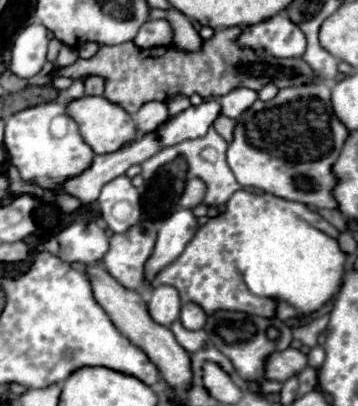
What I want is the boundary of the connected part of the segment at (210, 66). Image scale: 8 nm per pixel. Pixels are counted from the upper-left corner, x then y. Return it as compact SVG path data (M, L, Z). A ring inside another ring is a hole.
M242 27L218 29L212 39L204 41L200 53L180 53L174 47L156 47L142 51L132 41L114 47L100 47L92 59L76 59L70 67L56 67L56 77L80 79L88 75L100 75L106 79L106 99L120 105L128 113L136 113L140 105L148 101L170 101L174 95L198 93L202 97L222 97L236 87L248 87L260 91L266 83L276 83L282 87L312 85L318 83L316 73L302 59L288 59L280 65L266 65L252 49L240 49L236 37Z

